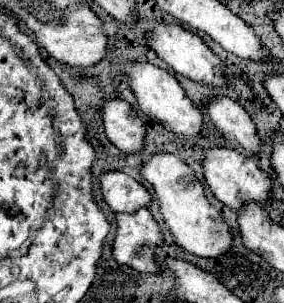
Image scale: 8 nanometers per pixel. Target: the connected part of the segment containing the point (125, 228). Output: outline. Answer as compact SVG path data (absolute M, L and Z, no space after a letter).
M147 209L137 215L117 213L119 233L113 241L113 257L141 273L161 273L163 269L155 261L155 249L163 245L161 225Z

